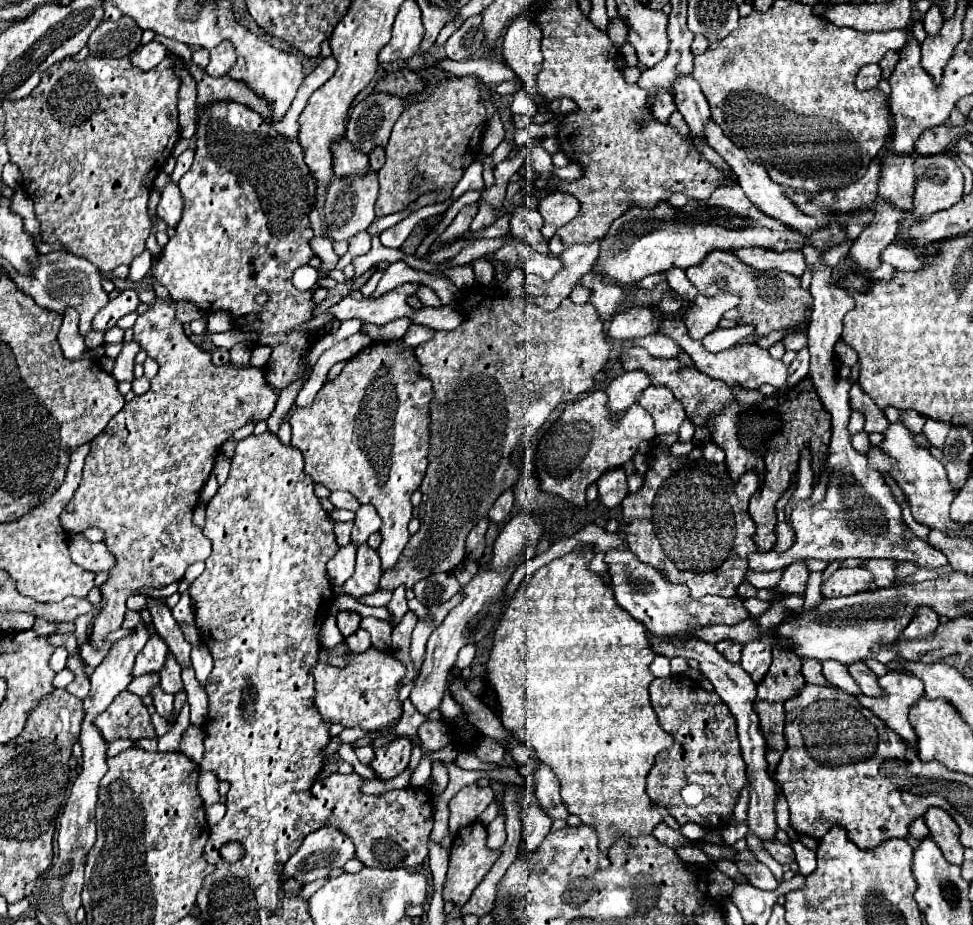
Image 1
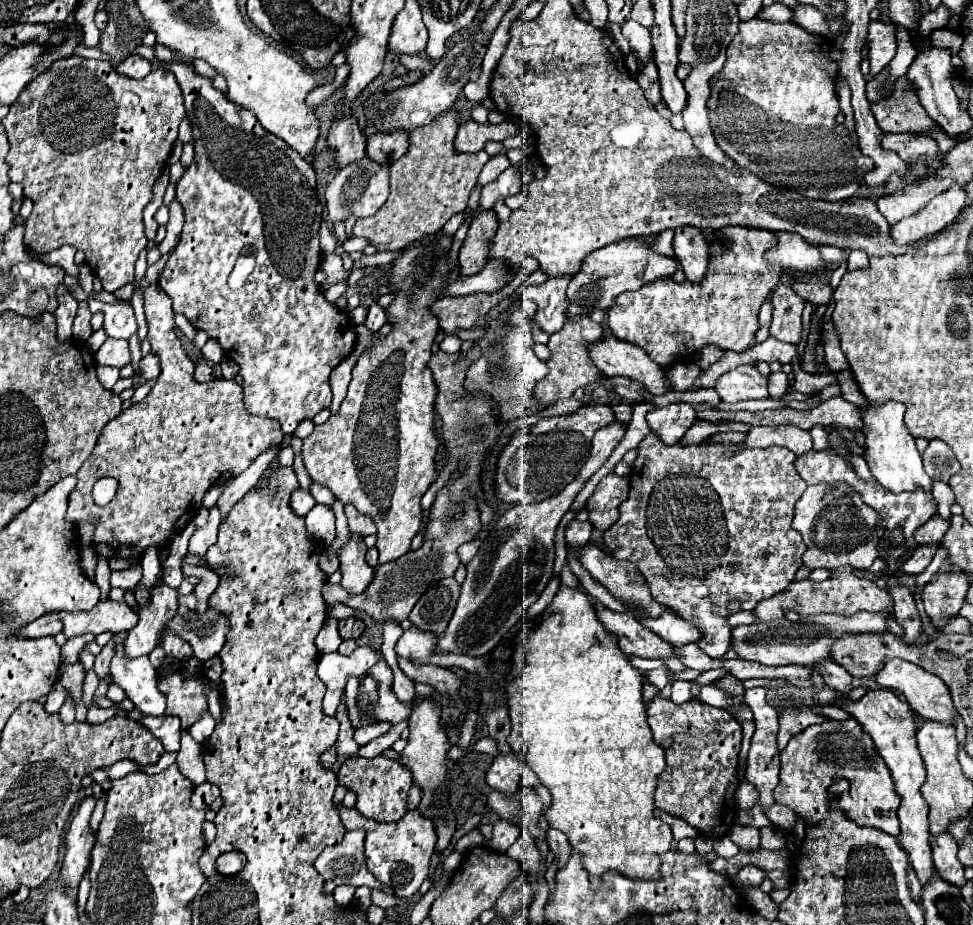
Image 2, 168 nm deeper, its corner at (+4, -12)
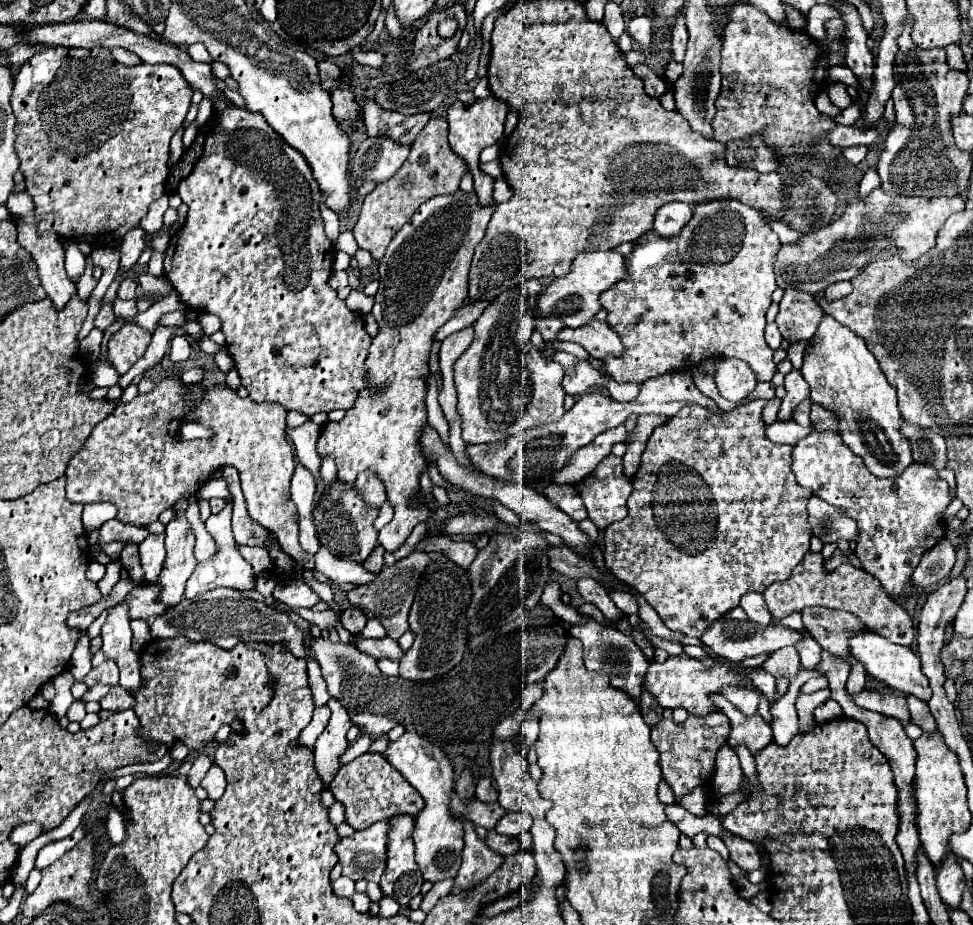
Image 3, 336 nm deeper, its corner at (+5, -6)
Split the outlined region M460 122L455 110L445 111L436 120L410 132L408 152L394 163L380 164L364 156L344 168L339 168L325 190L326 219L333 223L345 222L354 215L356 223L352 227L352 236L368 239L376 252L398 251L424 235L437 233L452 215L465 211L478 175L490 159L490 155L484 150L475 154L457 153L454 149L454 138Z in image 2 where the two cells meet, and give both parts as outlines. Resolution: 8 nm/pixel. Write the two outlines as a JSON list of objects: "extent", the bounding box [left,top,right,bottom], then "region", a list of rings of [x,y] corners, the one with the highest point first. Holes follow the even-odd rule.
[{"extent":[352,109,490,252],"region":[[[451,109],[436,120],[410,132],[408,152],[391,164],[390,194],[386,203],[382,204],[375,215],[356,220],[352,227],[352,236],[368,239],[376,252],[398,251],[424,235],[437,233],[452,215],[465,211],[470,194],[477,184],[478,175],[489,161],[490,155],[484,150],[475,154],[457,153],[454,149],[454,138],[460,122],[457,112]]]},{"extent":[325,156,391,222],"region":[[[364,156],[353,163],[339,168],[325,190],[326,211],[325,217],[329,222],[345,222],[354,215],[358,220],[370,217],[378,212],[383,203],[386,203],[390,194],[391,164],[380,164]]]}]

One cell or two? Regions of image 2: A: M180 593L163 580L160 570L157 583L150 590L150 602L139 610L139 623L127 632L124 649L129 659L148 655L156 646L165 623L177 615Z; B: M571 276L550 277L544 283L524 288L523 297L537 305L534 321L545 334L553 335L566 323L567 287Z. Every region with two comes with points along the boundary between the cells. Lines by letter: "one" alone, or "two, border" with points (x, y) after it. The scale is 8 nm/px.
A: one
B: one

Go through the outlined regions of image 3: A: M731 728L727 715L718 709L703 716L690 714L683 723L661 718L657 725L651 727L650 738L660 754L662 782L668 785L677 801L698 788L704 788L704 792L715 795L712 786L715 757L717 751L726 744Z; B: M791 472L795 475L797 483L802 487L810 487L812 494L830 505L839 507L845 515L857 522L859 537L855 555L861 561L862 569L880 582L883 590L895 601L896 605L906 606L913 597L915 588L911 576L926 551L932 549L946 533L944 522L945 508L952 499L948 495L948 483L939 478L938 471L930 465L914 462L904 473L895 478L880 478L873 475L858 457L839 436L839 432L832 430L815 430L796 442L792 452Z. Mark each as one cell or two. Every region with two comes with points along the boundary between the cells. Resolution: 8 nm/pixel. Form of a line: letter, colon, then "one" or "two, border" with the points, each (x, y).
A: one
B: one

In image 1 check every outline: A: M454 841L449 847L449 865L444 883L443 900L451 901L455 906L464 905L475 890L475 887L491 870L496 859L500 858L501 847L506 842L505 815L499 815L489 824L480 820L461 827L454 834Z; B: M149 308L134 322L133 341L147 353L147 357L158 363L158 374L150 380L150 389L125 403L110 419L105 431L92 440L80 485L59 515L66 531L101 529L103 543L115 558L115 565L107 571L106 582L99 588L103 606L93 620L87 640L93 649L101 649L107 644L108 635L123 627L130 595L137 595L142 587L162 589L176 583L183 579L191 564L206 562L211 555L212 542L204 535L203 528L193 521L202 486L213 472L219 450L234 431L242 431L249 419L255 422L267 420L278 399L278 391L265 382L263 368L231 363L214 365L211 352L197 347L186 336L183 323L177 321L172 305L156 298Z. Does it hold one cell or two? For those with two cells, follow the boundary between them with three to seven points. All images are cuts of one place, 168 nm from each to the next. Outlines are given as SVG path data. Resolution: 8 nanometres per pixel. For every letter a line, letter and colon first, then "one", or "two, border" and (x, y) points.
A: two, border (487, 824), (486, 845), (494, 850), (500, 850)
B: one

